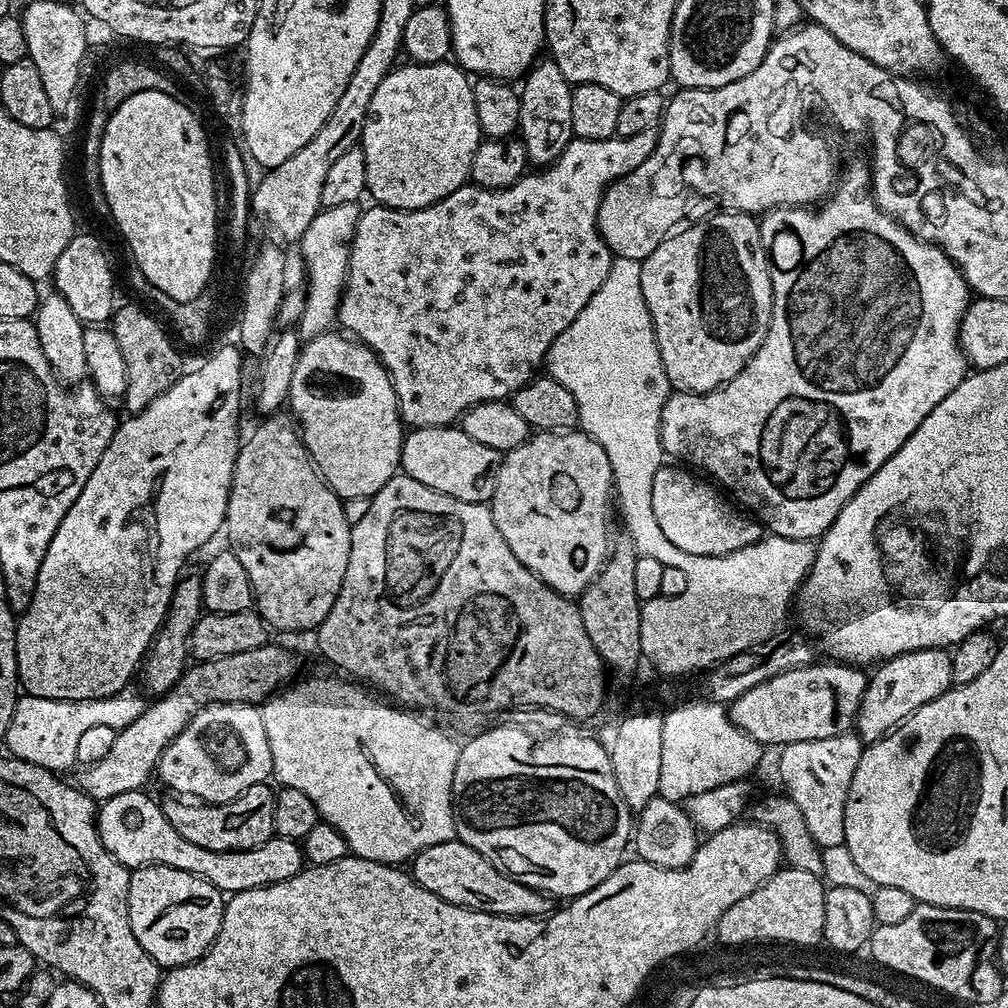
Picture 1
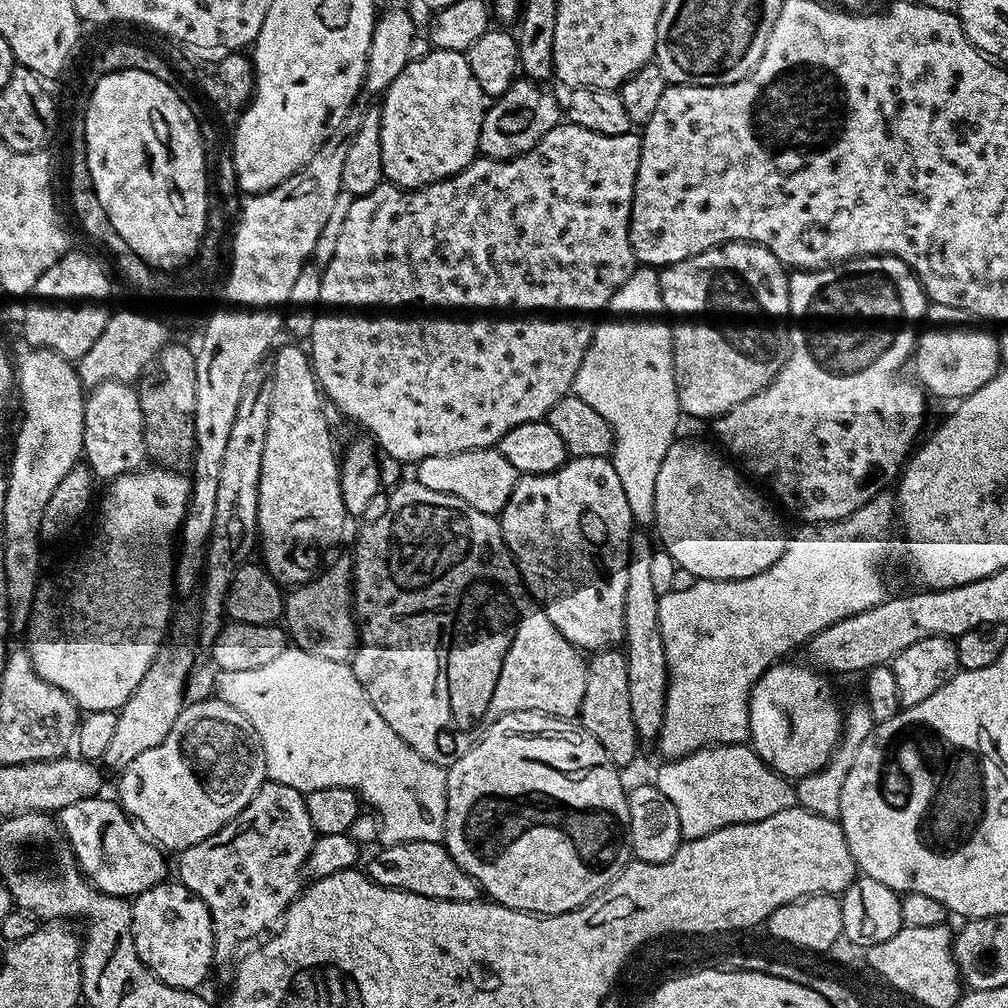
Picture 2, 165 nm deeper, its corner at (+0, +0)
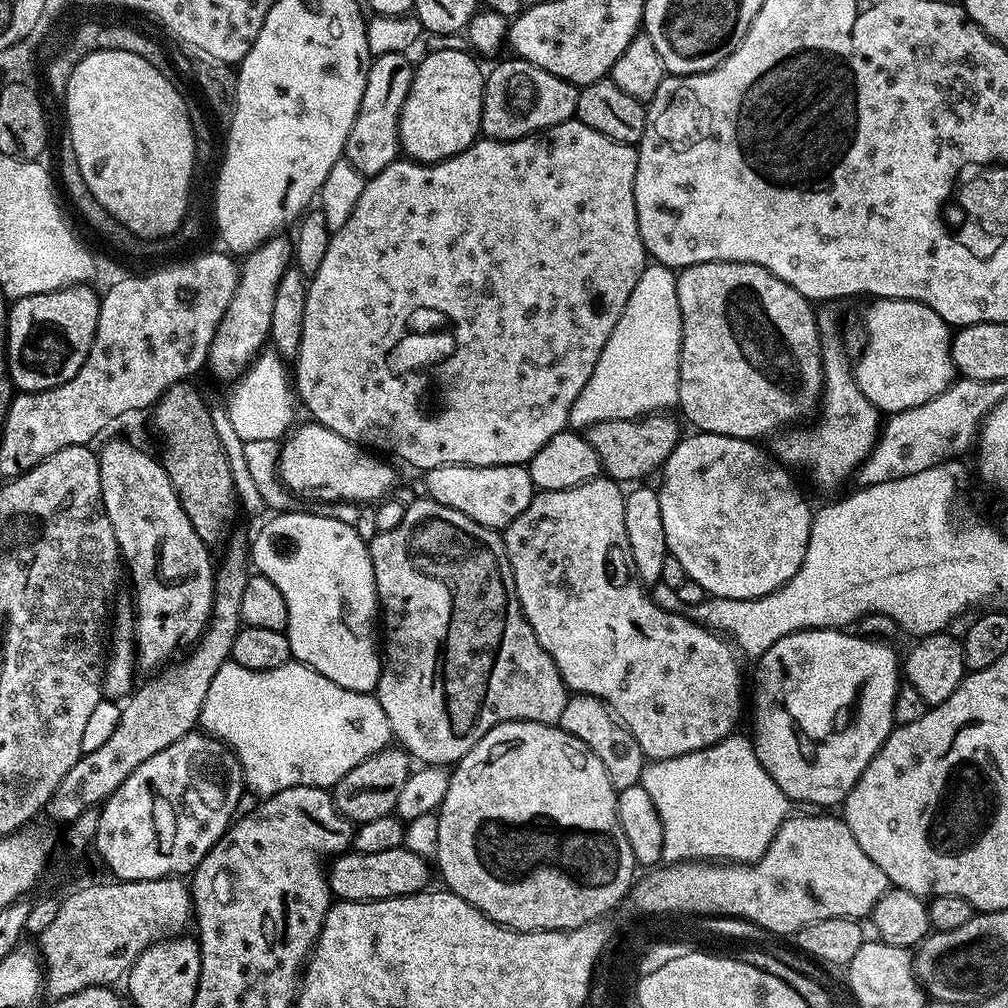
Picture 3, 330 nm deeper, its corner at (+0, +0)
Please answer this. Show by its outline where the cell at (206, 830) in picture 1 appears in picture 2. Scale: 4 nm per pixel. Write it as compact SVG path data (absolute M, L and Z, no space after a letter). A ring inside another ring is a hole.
M268 780L256 791L255 798L234 819L226 822L226 826L222 826L222 830L179 853L179 883L186 885L208 907L217 959L230 957L242 942L271 931L272 926L274 928L283 921L284 913L300 895L300 879L305 879L308 855L318 835L310 822L304 798L305 793L294 790L294 786L282 786L282 782Z

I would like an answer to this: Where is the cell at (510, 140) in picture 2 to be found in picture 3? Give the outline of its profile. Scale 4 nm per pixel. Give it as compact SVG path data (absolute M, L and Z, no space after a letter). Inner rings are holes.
M511 59L494 65L490 70L487 69L484 78L484 101L482 102L480 131L487 139L521 140L523 136L534 136L537 132L545 132L546 129L558 126L575 117L579 96L577 85L566 82L525 60Z

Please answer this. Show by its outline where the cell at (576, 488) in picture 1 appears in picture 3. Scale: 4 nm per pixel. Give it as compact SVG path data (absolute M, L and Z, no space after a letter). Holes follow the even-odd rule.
M597 478L574 486L570 490L554 490L553 492L537 491L532 497L530 506L514 518L508 527L503 529L504 549L510 562L510 570L514 574L514 586L518 594L518 602L524 611L526 622L530 622L530 630L534 630L534 638L554 658L558 670L564 679L564 685L569 693L582 696L593 696L603 702L612 712L612 715L634 734L634 742L642 746L642 754L649 761L669 760L678 758L682 754L690 754L694 750L702 750L722 742L726 737L733 735L740 724L740 715L746 712L746 692L744 696L744 672L740 669L741 653L731 639L721 633L705 628L703 624L693 620L691 615L680 616L679 611L668 612L659 608L655 600L651 599L646 591L646 585L636 577L634 554L630 554L630 538L626 538L626 514L624 513L625 489L611 478Z

